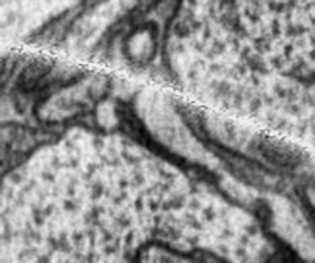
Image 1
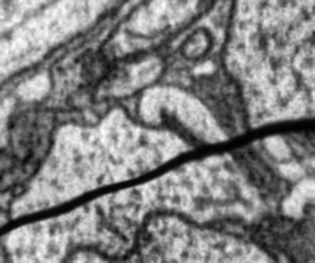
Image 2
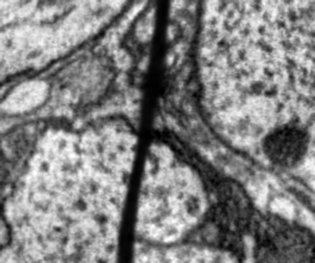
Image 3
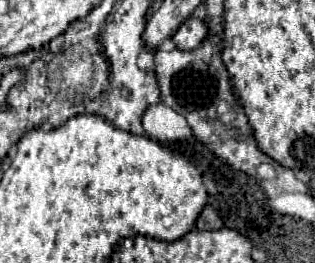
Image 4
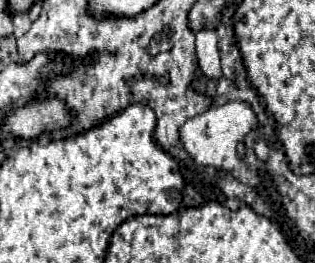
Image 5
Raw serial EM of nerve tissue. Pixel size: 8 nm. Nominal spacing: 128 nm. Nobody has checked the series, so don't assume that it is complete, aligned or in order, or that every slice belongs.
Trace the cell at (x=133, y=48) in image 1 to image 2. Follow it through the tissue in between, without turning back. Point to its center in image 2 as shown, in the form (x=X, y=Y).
(x=199, y=44)

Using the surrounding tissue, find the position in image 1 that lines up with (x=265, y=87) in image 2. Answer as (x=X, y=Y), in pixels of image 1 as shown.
(x=218, y=84)

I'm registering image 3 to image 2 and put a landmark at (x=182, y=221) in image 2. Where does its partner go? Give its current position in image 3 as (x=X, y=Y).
(x=150, y=245)

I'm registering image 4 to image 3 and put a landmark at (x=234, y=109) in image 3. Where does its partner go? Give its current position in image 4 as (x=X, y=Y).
(x=255, y=113)

